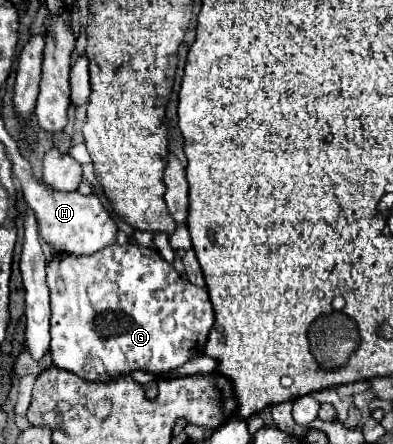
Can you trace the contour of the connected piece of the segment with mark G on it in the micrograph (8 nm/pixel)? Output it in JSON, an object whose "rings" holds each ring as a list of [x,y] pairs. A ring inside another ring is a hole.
{"rings":[[[114,244],[90,256],[60,252],[50,258],[46,272],[52,304],[50,352],[54,366],[70,370],[86,380],[108,380],[112,376],[130,374],[132,370],[160,376],[180,368],[190,358],[204,354],[208,332],[214,324],[208,292],[182,278],[154,248]]]}

